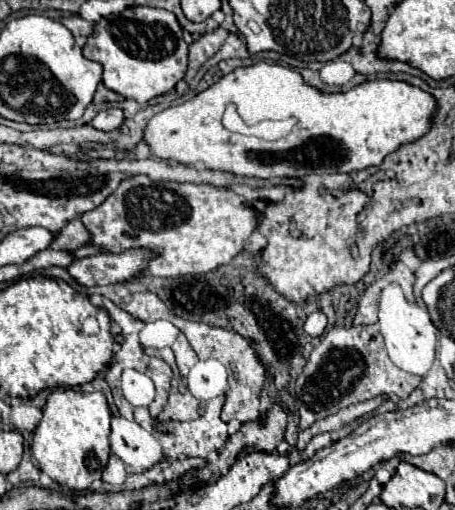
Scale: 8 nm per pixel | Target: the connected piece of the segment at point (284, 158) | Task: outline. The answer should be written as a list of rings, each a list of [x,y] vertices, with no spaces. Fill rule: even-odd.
[[[255,63],[221,77],[193,99],[157,113],[147,123],[143,145],[159,159],[201,165],[239,177],[289,179],[307,173],[351,173],[379,165],[385,155],[397,151],[403,143],[423,137],[431,127],[435,107],[429,93],[403,81],[375,79],[347,93],[321,93],[305,85],[301,75],[289,67]],[[229,103],[237,107],[245,123],[289,117],[295,117],[297,123],[287,137],[277,141],[231,133],[221,123]]]

